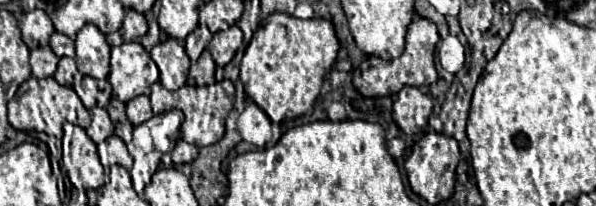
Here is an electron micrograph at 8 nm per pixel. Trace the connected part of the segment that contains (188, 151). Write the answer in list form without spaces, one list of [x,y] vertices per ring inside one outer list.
[[[179,139],[175,149],[169,155],[171,155],[173,165],[183,165],[183,163],[193,163],[197,159],[197,153],[199,153],[199,149],[195,145],[185,143],[183,139]]]

